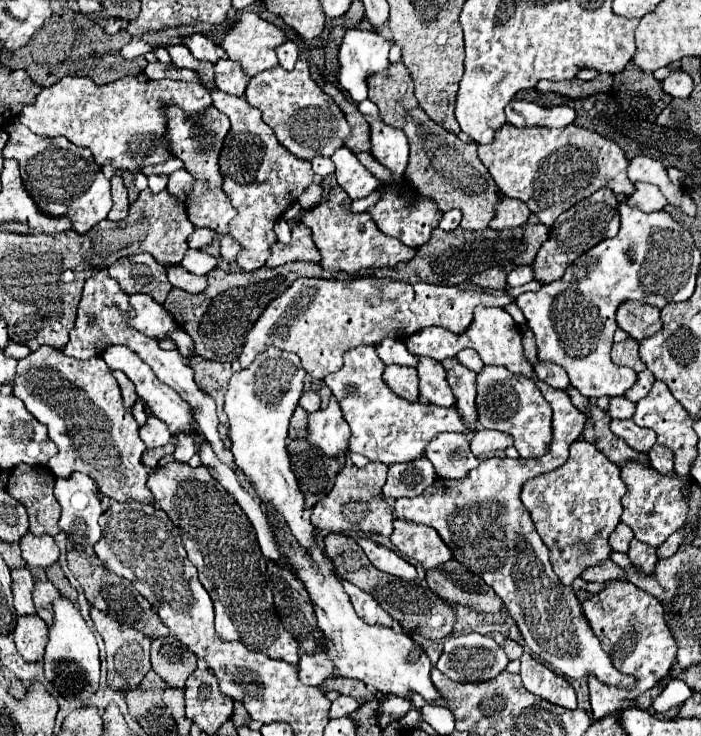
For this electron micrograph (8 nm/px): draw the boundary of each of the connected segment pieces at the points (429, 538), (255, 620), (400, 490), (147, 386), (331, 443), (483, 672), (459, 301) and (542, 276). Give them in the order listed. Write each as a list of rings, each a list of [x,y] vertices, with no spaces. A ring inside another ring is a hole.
[[[394,519],[394,533],[390,535],[392,545],[404,555],[416,559],[424,571],[436,569],[452,559],[450,547],[442,537],[426,525],[406,523],[404,519]]]
[[[168,463],[164,467],[156,467],[148,481],[146,487],[152,491],[156,505],[160,505],[166,515],[172,519],[172,523],[178,525],[182,543],[188,551],[188,559],[198,567],[198,577],[204,585],[204,589],[210,593],[214,601],[214,611],[216,611],[216,633],[222,641],[240,641],[246,649],[264,653],[272,659],[282,659],[290,665],[298,663],[298,643],[294,637],[282,627],[278,613],[274,609],[274,595],[270,589],[266,589],[266,565],[268,561],[264,559],[254,527],[250,527],[250,521],[242,513],[242,509],[230,499],[230,495],[224,491],[224,487],[210,477],[206,467],[196,467],[192,469],[188,463]]]
[[[422,457],[410,463],[394,463],[388,471],[388,481],[382,487],[384,499],[398,499],[398,497],[416,497],[422,495],[426,487],[436,481],[436,471],[432,463]]]
[[[110,345],[110,347],[102,353],[102,357],[104,357],[104,361],[106,361],[106,365],[108,365],[110,369],[122,369],[122,371],[128,375],[128,379],[136,385],[138,397],[140,397],[144,403],[148,403],[152,415],[156,415],[158,419],[162,419],[162,421],[170,427],[170,433],[174,433],[174,431],[196,433],[196,429],[192,427],[194,417],[192,417],[190,407],[186,407],[186,403],[180,399],[178,393],[174,393],[168,385],[164,385],[162,381],[158,381],[156,375],[152,375],[152,369],[150,369],[146,363],[142,363],[142,361],[138,359],[138,355],[134,355],[128,347]]]
[[[332,397],[326,409],[318,409],[308,415],[306,441],[316,445],[328,457],[336,457],[348,451],[350,427],[342,417],[338,401]]]
[[[480,633],[450,637],[436,667],[454,681],[488,681],[508,665],[506,655],[494,639]]]
[[[358,277],[358,279],[296,279],[254,323],[248,333],[242,355],[238,357],[242,369],[248,367],[268,347],[294,351],[308,375],[324,379],[342,367],[348,351],[362,345],[376,345],[384,339],[406,339],[418,329],[436,325],[452,333],[464,333],[472,323],[472,313],[478,305],[506,307],[514,299],[506,293],[462,291],[448,285],[432,283],[398,283],[392,279]]]
[[[598,189],[588,199],[582,199],[580,203],[576,203],[574,207],[564,211],[556,219],[554,227],[550,229],[550,239],[540,247],[540,251],[536,255],[536,261],[532,265],[536,281],[550,283],[550,281],[560,279],[564,275],[564,271],[574,263],[574,259],[578,259],[582,253],[592,249],[600,241],[614,237],[618,233],[618,225],[620,225],[618,219],[620,219],[618,217],[618,199],[610,189]]]

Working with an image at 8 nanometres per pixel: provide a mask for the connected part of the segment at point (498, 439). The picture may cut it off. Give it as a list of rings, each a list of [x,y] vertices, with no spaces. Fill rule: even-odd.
[[[480,429],[474,437],[472,437],[472,443],[470,443],[470,449],[476,457],[484,457],[484,455],[490,455],[492,451],[498,451],[498,449],[506,449],[512,445],[512,439],[510,435],[502,433],[502,431],[492,431],[492,429]]]

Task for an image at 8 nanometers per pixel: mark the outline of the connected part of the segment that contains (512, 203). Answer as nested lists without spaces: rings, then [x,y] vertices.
[[[502,197],[500,205],[496,207],[496,217],[494,221],[490,221],[490,227],[514,229],[514,227],[522,227],[524,223],[528,223],[528,219],[530,219],[530,209],[526,207],[526,203]]]

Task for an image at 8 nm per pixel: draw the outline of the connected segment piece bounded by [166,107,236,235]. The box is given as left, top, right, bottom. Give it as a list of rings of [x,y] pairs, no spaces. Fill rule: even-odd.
[[[170,107],[166,109],[168,115],[168,139],[170,139],[170,149],[172,153],[186,163],[186,171],[194,175],[194,189],[190,193],[190,203],[188,203],[188,219],[196,227],[208,227],[216,231],[218,235],[228,233],[228,223],[234,219],[236,209],[232,207],[230,199],[222,191],[222,177],[218,169],[218,155],[222,149],[224,135],[230,129],[230,121],[224,113],[220,113],[216,107],[208,107],[202,111],[202,115],[190,119],[182,115],[182,111]]]

